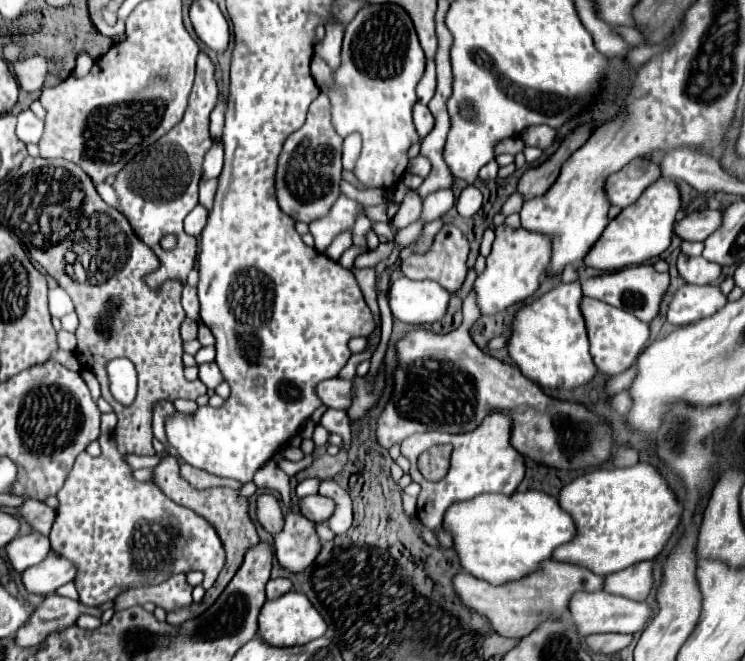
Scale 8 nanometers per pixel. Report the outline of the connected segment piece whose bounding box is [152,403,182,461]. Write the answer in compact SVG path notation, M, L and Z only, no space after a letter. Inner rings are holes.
M158 403L154 407L154 421L152 421L152 425L154 425L154 437L166 447L166 451L172 457L176 457L178 461L182 461L182 457L178 455L178 451L168 445L168 437L166 437L166 419L172 417L172 415L176 415L176 409L174 409L172 403Z

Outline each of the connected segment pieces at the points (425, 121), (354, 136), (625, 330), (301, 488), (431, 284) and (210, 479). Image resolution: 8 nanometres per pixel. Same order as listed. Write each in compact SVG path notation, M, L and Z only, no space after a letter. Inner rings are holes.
M416 103L414 109L412 109L412 115L414 115L414 125L416 125L416 131L420 135L420 139L424 139L432 127L434 127L434 117L430 113L430 109L422 103Z
M350 133L346 139L344 139L344 149L342 149L342 163L344 163L344 169L346 171L354 171L354 165L356 165L356 159L360 155L360 133Z
M582 297L580 311L582 311L588 339L590 339L590 355L594 359L598 371L608 373L608 375L618 375L618 373L626 371L648 343L648 337L650 337L648 323L632 317L624 309L612 307L608 303L602 303L592 297Z
M304 479L302 483L298 483L296 493L298 493L298 497L312 495L312 493L318 493L318 487L320 487L320 479Z
M406 277L390 283L388 303L394 319L408 325L432 325L446 315L450 293L436 281L412 281Z
M184 465L184 477L190 479L190 483L194 487L240 487L242 483L236 481L236 479L224 479L224 477L216 477L212 473L206 473L206 471L200 471L200 469L194 469L192 465Z

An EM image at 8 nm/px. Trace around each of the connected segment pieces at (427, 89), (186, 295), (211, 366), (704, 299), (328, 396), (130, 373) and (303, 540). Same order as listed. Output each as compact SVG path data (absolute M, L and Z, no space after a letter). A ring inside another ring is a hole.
M426 59L426 71L418 83L418 101L428 103L436 89L436 65L434 59Z
M186 285L182 291L182 307L190 319L196 322L200 320L200 303L198 303L196 291L190 285Z
M214 361L198 365L198 377L208 389L216 389L224 381L222 373L220 373L220 369L218 369L218 365Z
M682 285L670 303L668 321L672 325L690 325L716 313L726 301L718 285Z
M328 379L316 385L316 395L322 401L322 405L330 409L346 409L350 407L350 393L352 393L352 381L346 379Z
M112 359L108 365L110 391L119 399L118 403L128 407L132 405L137 393L137 371L128 359Z
M288 513L282 533L274 537L274 548L280 567L290 573L302 573L322 549L316 523L308 521L300 513Z

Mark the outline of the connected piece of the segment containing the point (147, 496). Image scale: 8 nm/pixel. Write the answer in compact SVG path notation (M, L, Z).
M100 435L98 441L102 445L102 455L88 457L88 453L82 453L76 459L74 469L70 471L64 487L58 491L60 507L56 509L56 521L50 533L52 549L56 549L62 557L76 565L74 583L80 601L84 605L102 605L106 601L116 599L128 589L142 587L144 583L156 585L180 571L190 571L190 553L194 553L194 569L204 571L201 585L205 590L212 587L224 565L224 547L214 527L204 517L170 501L156 483L138 483L132 477L132 469L126 465L124 457L116 451L112 435Z

